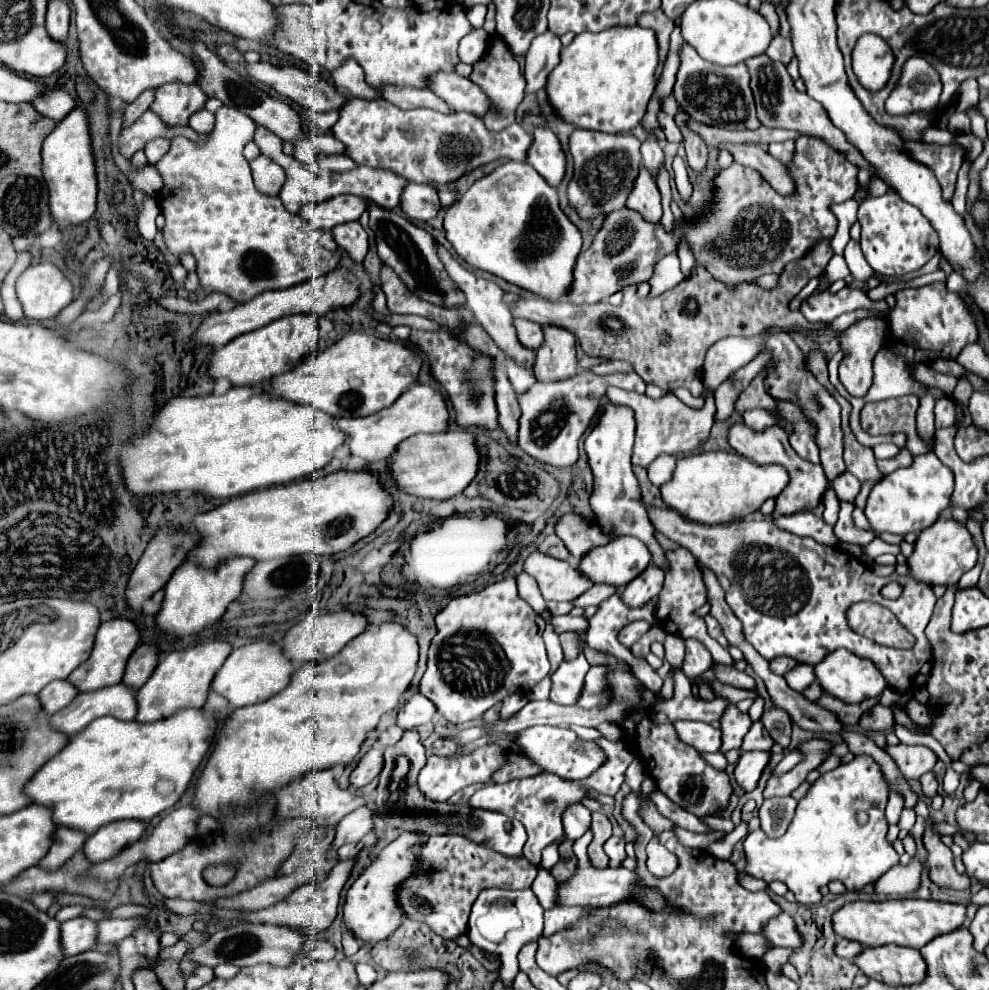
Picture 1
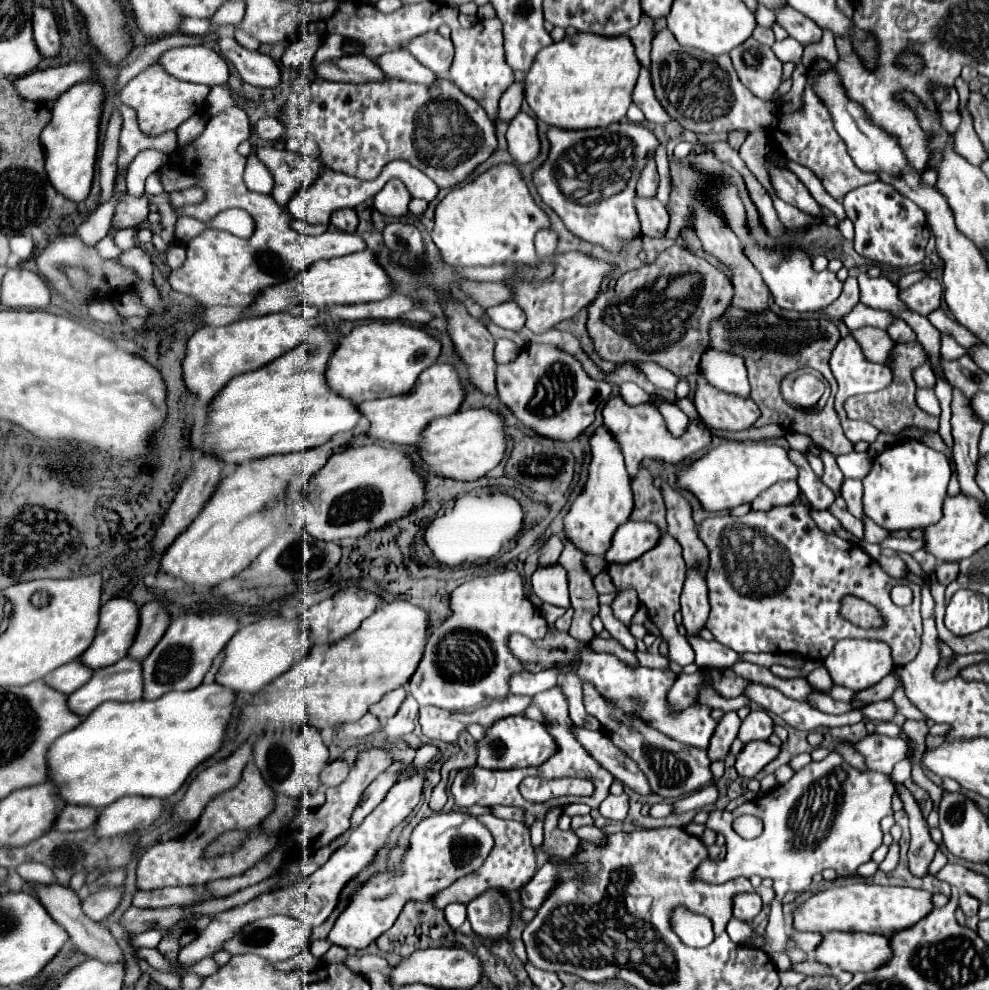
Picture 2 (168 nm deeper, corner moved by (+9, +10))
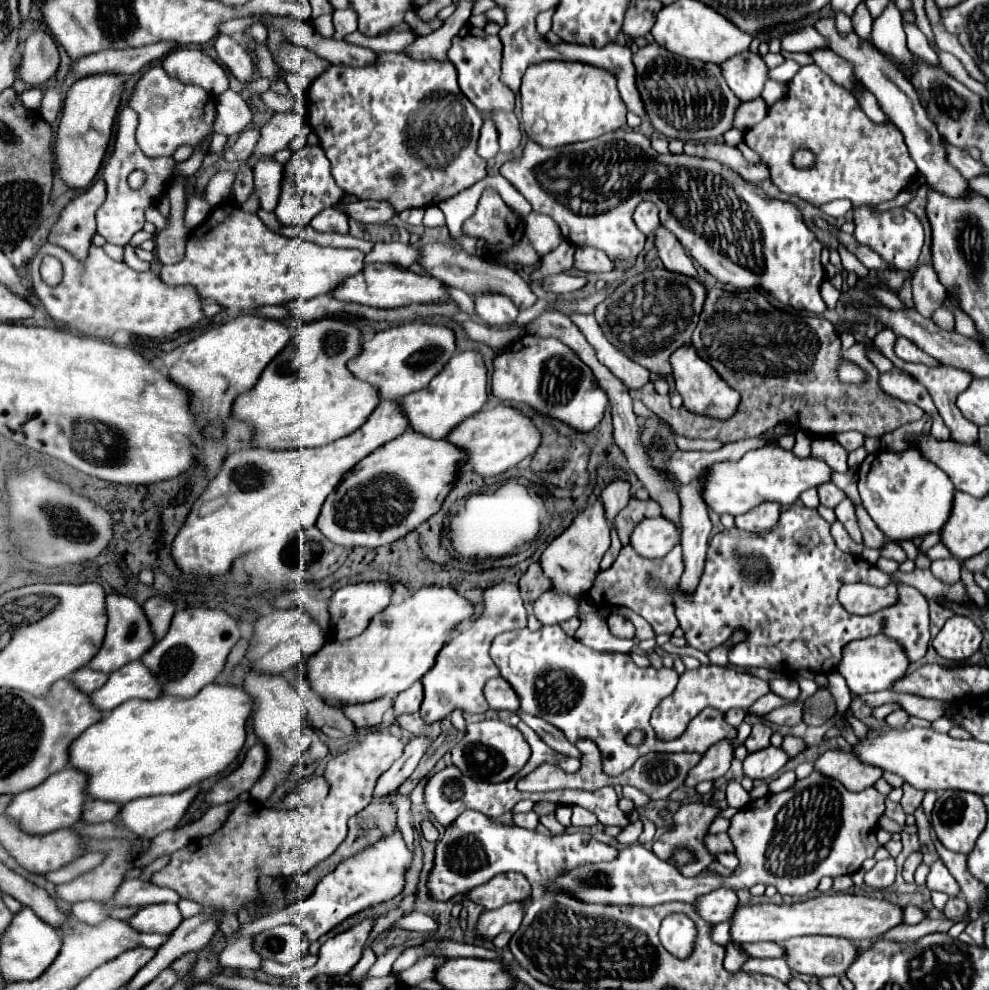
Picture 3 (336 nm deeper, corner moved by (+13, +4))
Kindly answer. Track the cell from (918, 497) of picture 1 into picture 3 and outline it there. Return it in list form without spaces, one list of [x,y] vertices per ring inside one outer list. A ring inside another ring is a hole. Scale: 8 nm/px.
[[[880,450],[868,454],[860,464],[858,492],[866,512],[886,534],[886,538],[894,540],[894,536],[906,536],[902,540],[908,540],[914,538],[914,534],[926,536],[932,532],[940,532],[950,516],[954,486],[950,486],[950,478],[946,478],[946,474],[938,470],[938,466],[926,462],[926,458],[918,454],[918,450]]]

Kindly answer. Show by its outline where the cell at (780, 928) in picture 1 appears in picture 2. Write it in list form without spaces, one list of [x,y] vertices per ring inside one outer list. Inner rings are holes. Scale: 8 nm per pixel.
[[[742,892],[736,894],[732,900],[732,914],[740,920],[750,922],[762,908],[762,900],[756,892]]]

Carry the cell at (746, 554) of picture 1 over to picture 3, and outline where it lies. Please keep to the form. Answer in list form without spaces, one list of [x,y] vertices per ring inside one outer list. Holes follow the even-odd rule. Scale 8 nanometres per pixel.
[[[794,504],[782,510],[774,530],[766,530],[766,534],[750,534],[738,528],[716,534],[710,540],[704,576],[700,580],[700,586],[696,588],[696,594],[692,598],[682,598],[678,592],[674,592],[674,604],[676,604],[676,616],[680,620],[680,628],[684,630],[688,644],[700,652],[708,652],[714,646],[724,646],[738,628],[746,630],[748,638],[742,640],[740,644],[730,646],[728,650],[730,664],[738,668],[764,666],[782,674],[792,674],[798,668],[806,668],[810,672],[828,674],[840,662],[844,644],[880,632],[884,632],[888,638],[894,638],[900,646],[904,646],[910,662],[918,662],[920,658],[924,658],[930,642],[930,630],[928,630],[930,620],[928,620],[926,598],[922,598],[922,594],[916,588],[900,584],[896,604],[882,608],[874,614],[856,616],[846,612],[846,608],[838,602],[840,586],[852,582],[884,586],[886,574],[878,570],[874,564],[862,560],[860,556],[838,550],[834,538],[830,538],[830,524],[816,510],[810,510],[802,504]]]

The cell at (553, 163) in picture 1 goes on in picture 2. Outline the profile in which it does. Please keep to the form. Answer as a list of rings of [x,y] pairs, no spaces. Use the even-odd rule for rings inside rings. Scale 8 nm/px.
[[[518,112],[510,120],[506,140],[508,140],[508,152],[512,154],[512,158],[516,162],[524,164],[524,162],[530,162],[538,156],[540,142],[538,142],[536,122],[528,114]]]

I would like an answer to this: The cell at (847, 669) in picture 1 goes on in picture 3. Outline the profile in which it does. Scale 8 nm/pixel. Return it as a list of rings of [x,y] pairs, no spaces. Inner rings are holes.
[[[870,636],[862,640],[854,640],[842,648],[842,662],[836,666],[836,670],[844,676],[848,688],[852,694],[866,694],[866,692],[878,692],[878,690],[888,690],[894,680],[906,674],[908,670],[908,658],[902,650],[902,646],[884,636]]]

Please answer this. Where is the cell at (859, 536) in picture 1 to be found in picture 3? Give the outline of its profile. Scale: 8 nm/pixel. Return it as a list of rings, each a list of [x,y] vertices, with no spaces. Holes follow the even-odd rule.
[[[846,498],[846,500],[842,500],[842,502],[834,508],[834,512],[836,512],[836,518],[844,524],[846,532],[850,534],[850,538],[856,540],[856,542],[862,542],[862,532],[860,532],[860,528],[858,528],[856,514],[854,514],[854,504]]]

